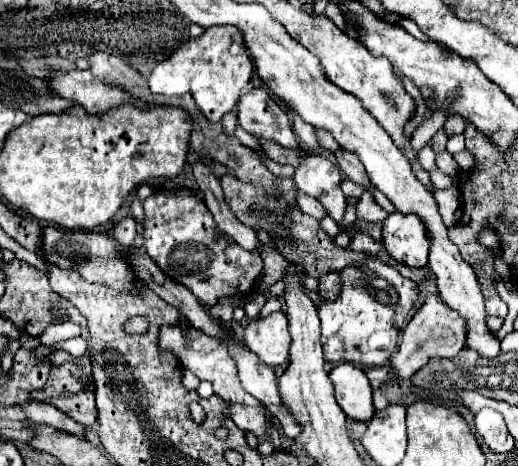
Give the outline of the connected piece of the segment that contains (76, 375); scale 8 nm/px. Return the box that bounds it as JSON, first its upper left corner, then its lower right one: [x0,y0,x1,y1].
[32,349,98,427]

